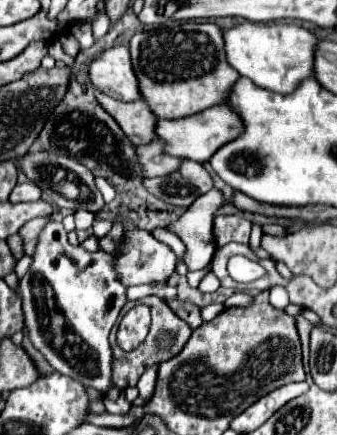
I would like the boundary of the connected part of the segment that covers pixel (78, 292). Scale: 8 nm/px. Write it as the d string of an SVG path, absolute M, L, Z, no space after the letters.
M51 221L39 235L31 269L19 283L19 295L23 299L25 327L33 347L41 351L55 371L71 375L85 387L93 387L101 395L107 395L113 389L113 351L109 345L109 333L119 317L121 307L127 303L127 287L119 283L119 277L115 275L115 257L101 249L91 253L83 245L71 245L63 225L59 221Z

